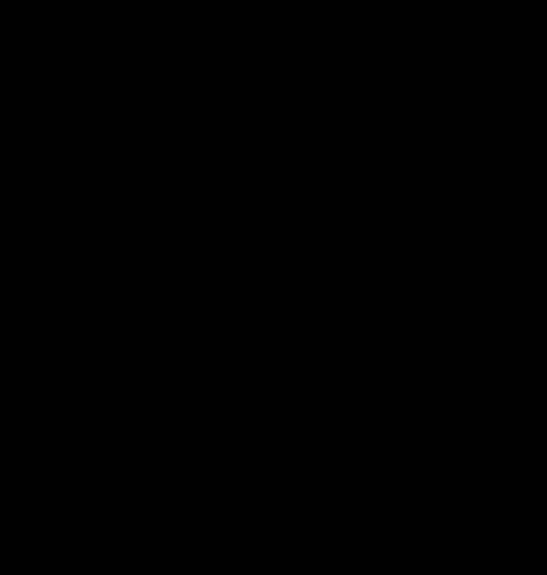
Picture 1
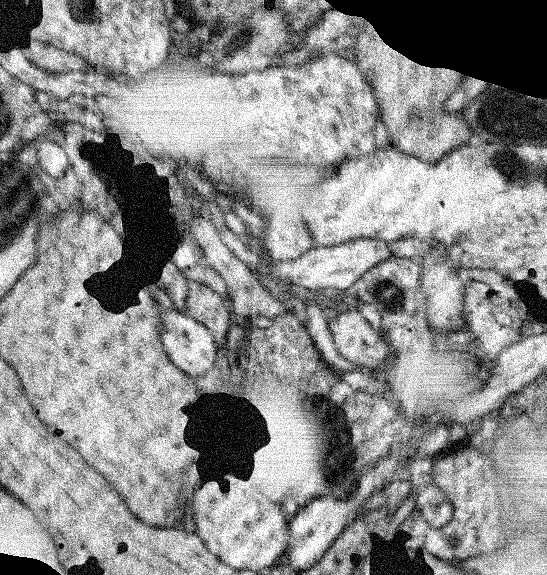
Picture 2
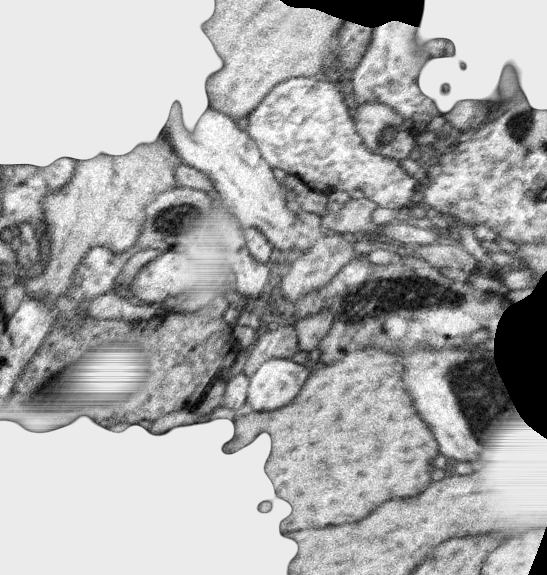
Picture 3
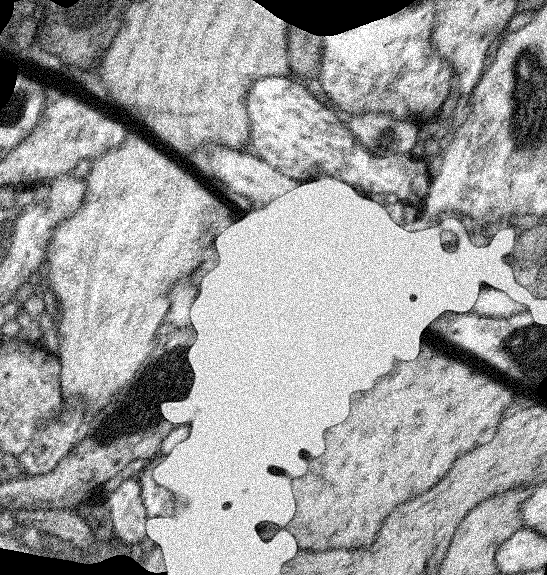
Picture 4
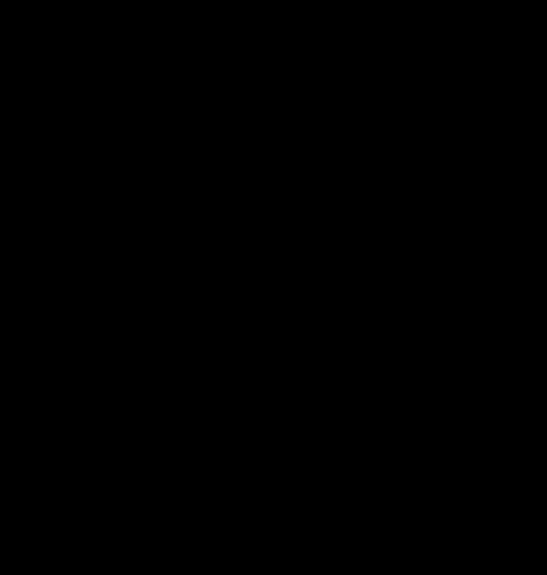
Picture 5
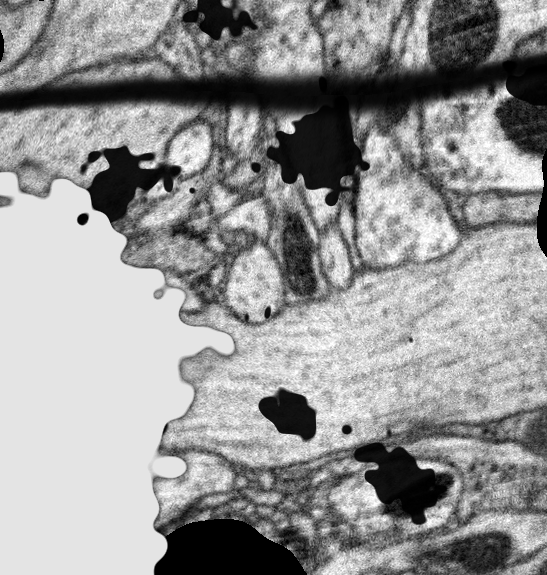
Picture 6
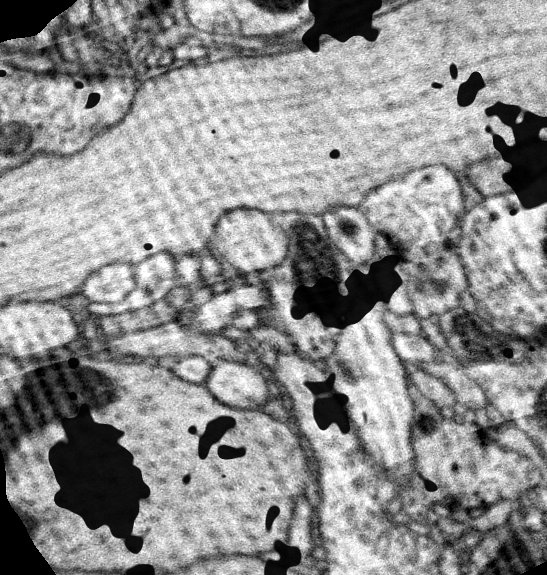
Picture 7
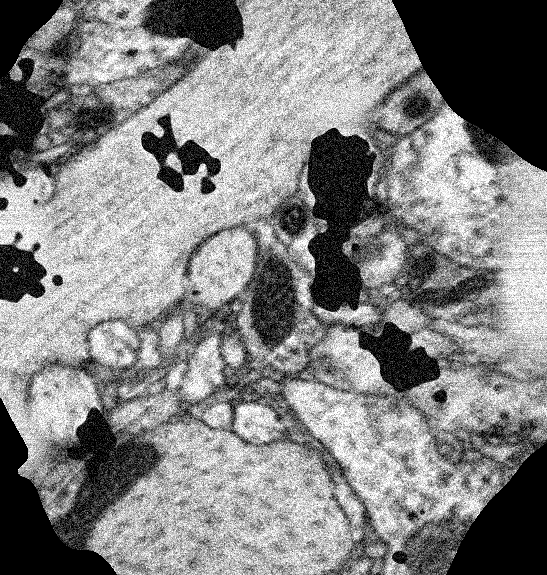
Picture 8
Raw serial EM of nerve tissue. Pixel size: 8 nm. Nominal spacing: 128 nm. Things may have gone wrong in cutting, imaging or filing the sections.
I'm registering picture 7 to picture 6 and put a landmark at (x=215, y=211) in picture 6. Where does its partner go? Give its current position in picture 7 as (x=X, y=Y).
(x=227, y=315)

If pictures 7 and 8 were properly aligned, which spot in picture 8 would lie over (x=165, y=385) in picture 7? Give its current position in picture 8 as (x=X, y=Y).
(x=201, y=435)

